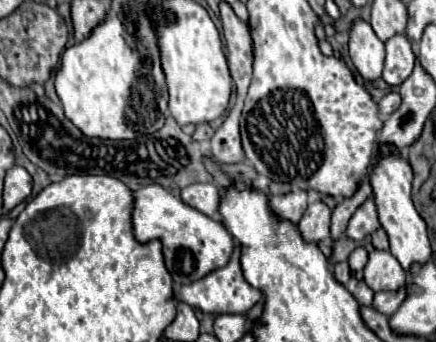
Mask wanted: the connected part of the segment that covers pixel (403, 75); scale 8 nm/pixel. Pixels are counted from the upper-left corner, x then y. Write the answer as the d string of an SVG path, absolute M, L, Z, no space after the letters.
M395 35L385 41L387 57L385 57L385 69L383 69L383 79L395 87L401 85L413 71L415 65L415 53L411 47L411 41L405 35Z

